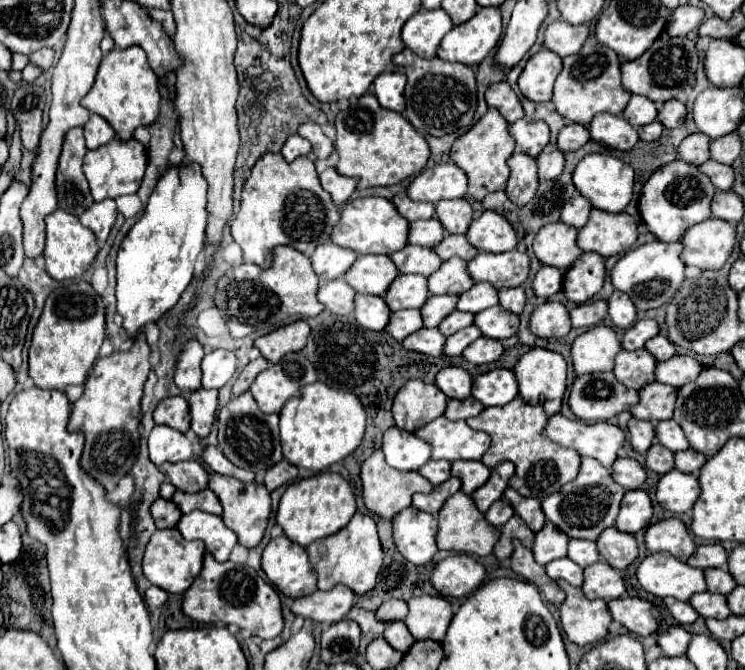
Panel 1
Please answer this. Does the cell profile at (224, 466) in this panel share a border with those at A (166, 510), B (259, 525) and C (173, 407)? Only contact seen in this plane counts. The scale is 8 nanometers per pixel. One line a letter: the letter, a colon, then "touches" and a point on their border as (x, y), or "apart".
A: apart
B: touches (234, 478)
C: apart

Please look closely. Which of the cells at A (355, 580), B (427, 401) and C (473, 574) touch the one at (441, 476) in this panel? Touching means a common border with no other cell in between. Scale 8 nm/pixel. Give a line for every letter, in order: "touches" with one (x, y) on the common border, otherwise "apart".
A: apart
B: apart
C: apart

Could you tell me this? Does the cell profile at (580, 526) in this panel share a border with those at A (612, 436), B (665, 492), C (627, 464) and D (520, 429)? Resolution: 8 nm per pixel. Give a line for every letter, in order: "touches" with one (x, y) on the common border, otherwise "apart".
A: touches (597, 461)
B: apart
C: touches (615, 481)
D: touches (566, 483)

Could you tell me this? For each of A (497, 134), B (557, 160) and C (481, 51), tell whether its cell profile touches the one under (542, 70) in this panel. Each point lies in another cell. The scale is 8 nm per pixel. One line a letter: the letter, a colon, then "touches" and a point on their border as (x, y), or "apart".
A: apart
B: apart
C: apart

